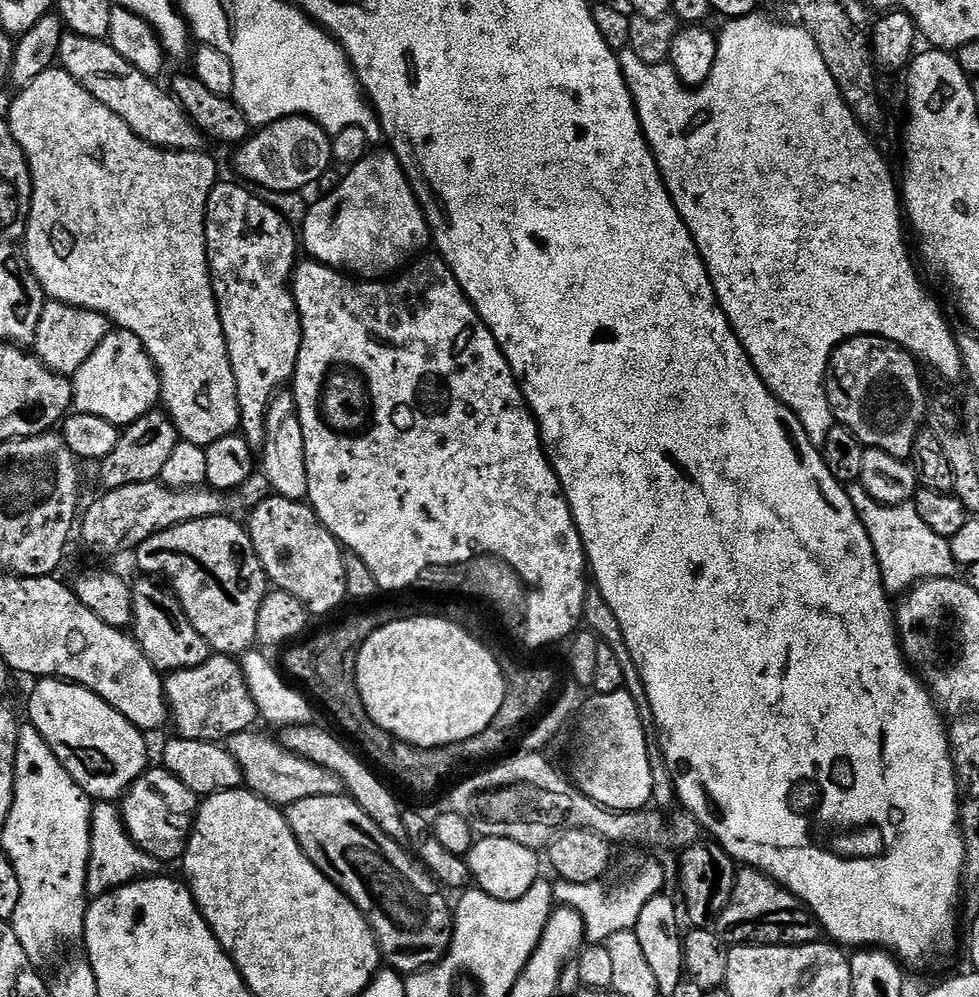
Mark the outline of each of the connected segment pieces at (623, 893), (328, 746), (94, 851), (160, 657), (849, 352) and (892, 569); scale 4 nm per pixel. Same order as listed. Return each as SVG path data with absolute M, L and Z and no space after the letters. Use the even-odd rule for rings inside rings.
M654 859L641 866L627 882L608 888L603 881L594 883L568 883L562 879L553 881L553 901L560 906L574 909L580 916L585 939L589 943L605 943L612 934L635 929L642 907L651 897L665 889L664 868Z
M311 722L309 724L292 724L281 727L278 732L280 744L286 750L290 750L318 766L335 772L338 779L344 783L344 792L351 796L352 801L366 813L370 822L374 822L374 826L381 828L391 840L406 841L404 814L401 805L396 805L395 794L375 776L377 773L359 755L356 757L338 737L331 736L326 729L319 728L317 724Z
M97 803L92 809L90 862L86 878L89 897L102 896L114 888L120 888L123 884L131 884L137 878L151 877L157 868L156 859L143 852L132 840L132 835L124 825L121 809L115 803Z
M144 578L141 584L136 582L131 585L133 600L131 627L136 628L134 638L140 643L140 649L162 674L202 666L202 662L206 662L210 655L206 638L202 638L202 634L194 630L190 618L186 618L184 607L180 605L180 599L167 587L159 588L148 580L151 579Z
M887 336L843 340L833 352L824 378L835 423L849 428L865 448L877 448L899 460L908 460L914 438L925 427L930 403L919 367L912 353L893 344Z
M859 482L847 485L847 490L862 526L866 526L870 534L884 589L889 594L907 593L909 588L921 584L924 580L952 578L957 575L958 565L952 553L949 537L934 534L934 530L930 530L930 526L922 522L915 503L880 504L869 498Z

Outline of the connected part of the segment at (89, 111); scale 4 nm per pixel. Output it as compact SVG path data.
M59 66L47 68L30 86L15 93L16 101L6 113L6 119L16 144L22 146L24 156L28 159L28 169L32 172L32 205L28 215L28 228L24 232L23 249L28 266L44 287L48 300L57 300L75 308L94 310L105 316L116 328L130 330L138 338L156 363L156 372L160 375L160 398L163 411L172 417L174 426L180 432L180 439L185 444L196 444L199 448L210 447L218 438L237 435L240 427L238 410L238 382L234 382L234 370L230 366L230 354L226 334L222 330L220 311L216 305L216 295L212 289L212 272L208 269L208 243L206 242L206 210L212 187L218 183L216 164L207 156L207 151L171 152L168 148L156 148L143 140L114 114L106 110L98 98L94 98L70 74Z

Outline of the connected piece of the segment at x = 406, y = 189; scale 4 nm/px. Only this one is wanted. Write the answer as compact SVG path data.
M390 150L384 152L376 152L368 154L364 159L356 162L347 169L348 172L344 176L344 181L333 190L329 196L324 196L308 213L304 216L304 232L302 228L302 244L308 247L307 255L311 259L320 261L321 264L326 264L330 268L343 270L345 273L351 274L356 278L388 278L393 274L399 273L417 255L415 254L419 248L429 247L430 244L430 229L428 227L428 219L424 217L422 206L418 202L418 198L414 194L414 190L410 186L410 182L406 178L406 174L402 170L402 166L396 155Z

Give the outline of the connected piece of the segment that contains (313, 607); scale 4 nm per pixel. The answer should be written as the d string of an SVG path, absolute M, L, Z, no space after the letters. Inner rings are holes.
M270 495L247 513L246 527L256 557L262 562L273 589L294 594L313 617L328 616L335 608L346 604L345 549L336 535L320 521L311 504Z

